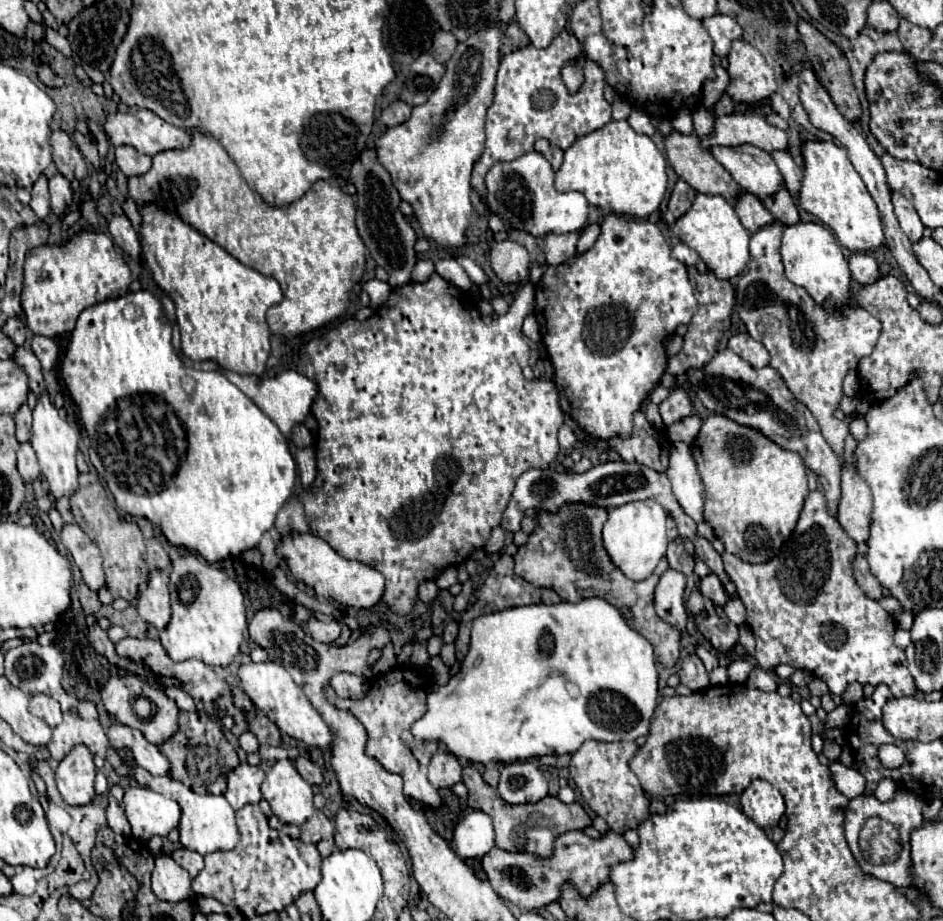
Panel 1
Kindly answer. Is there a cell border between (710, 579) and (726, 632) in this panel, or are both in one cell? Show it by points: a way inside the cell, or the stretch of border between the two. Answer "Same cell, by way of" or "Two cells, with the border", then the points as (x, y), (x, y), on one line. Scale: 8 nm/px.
Two cells, with the border (698, 589), (701, 591), (701, 594), (703, 594), (703, 596), (706, 596), (707, 598), (709, 598), (709, 600), (712, 600), (713, 604), (724, 607)

